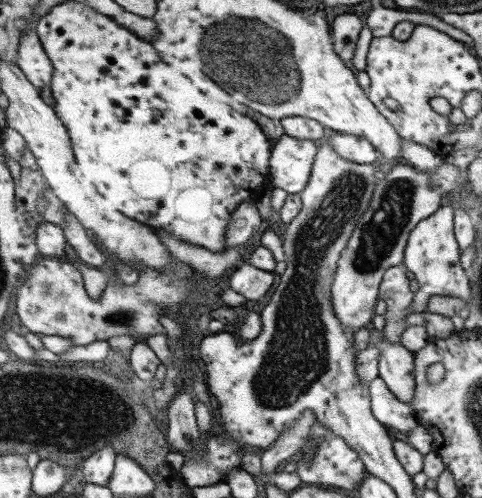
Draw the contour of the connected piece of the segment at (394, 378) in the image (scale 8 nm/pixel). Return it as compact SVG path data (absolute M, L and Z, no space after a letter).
M369 328L368 346L378 348L378 377L383 379L386 387L397 400L409 403L413 398L413 353L406 350L401 343L386 341L380 331Z

